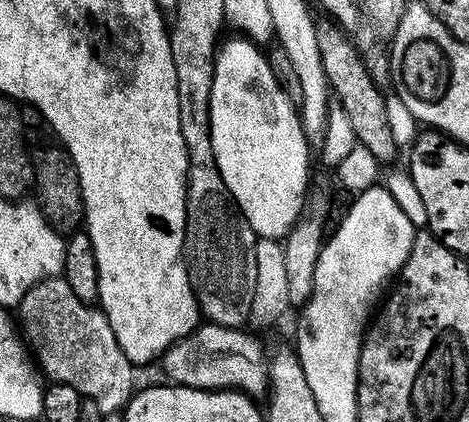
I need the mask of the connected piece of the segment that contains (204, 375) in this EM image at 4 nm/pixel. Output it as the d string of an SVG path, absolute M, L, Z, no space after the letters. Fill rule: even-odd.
M200 324L192 334L175 342L161 356L163 374L168 383L194 390L238 390L248 396L266 395L268 355L248 331L233 326Z

